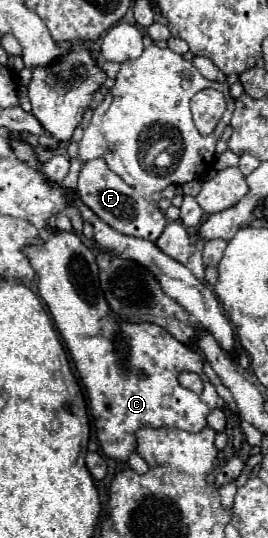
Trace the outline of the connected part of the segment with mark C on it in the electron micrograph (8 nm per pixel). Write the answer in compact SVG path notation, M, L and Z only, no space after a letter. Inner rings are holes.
M46 226L44 230L48 236L44 236L40 244L24 246L22 252L38 274L38 295L45 302L51 318L56 322L56 328L62 340L66 342L70 356L78 368L78 374L86 386L87 397L90 398L90 410L94 416L97 440L100 440L104 454L108 458L126 462L128 454L134 452L136 448L134 432L142 426L152 426L152 428L168 426L168 428L178 428L186 432L200 432L200 428L206 426L206 414L212 408L224 406L224 400L218 396L214 384L204 374L204 358L198 356L198 352L194 352L192 348L168 336L168 332L164 332L164 328L156 324L120 322L118 316L108 308L104 294L100 290L94 250L84 246L82 240L74 232L54 230L50 226ZM182 370L202 376L202 382L204 382L202 396L178 384L178 374Z

